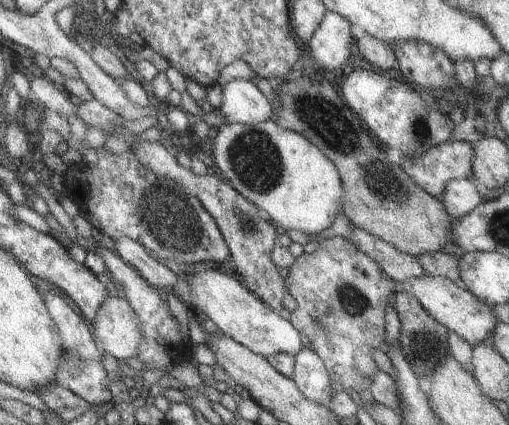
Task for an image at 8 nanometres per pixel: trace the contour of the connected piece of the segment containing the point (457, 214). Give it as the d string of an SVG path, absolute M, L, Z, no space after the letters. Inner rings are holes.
M471 179L449 181L441 200L452 220L467 216L483 202Z

